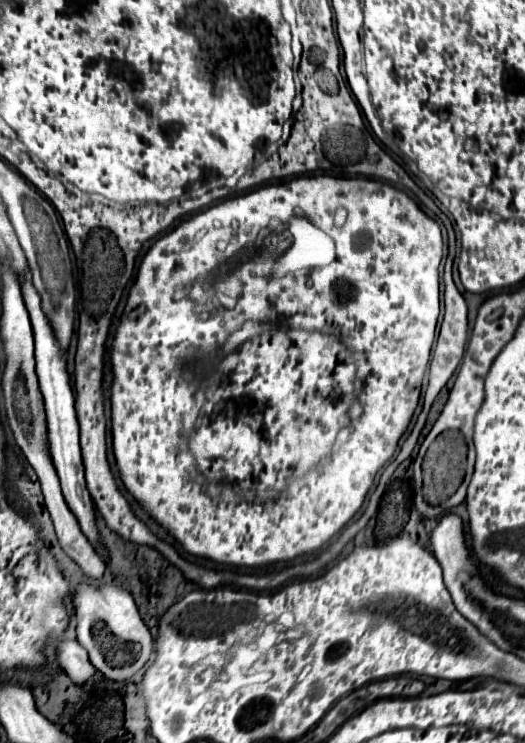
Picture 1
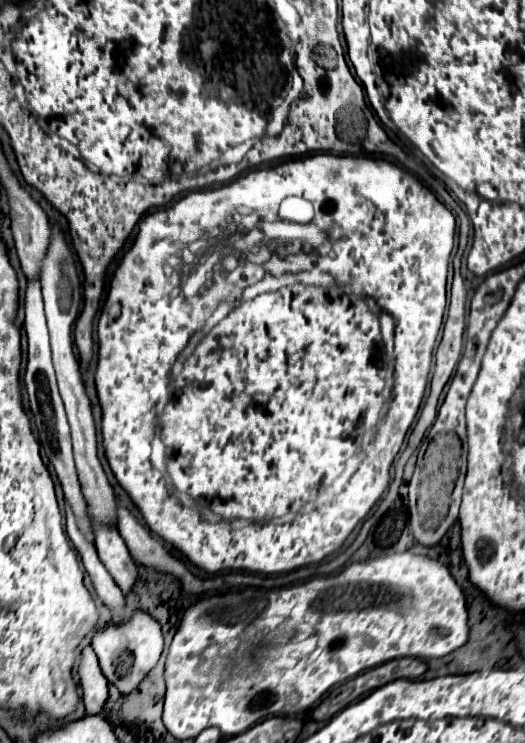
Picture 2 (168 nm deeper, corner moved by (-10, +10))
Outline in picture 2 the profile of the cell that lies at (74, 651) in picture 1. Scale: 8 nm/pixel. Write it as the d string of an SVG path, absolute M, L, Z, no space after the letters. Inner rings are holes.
M86 647L82 651L82 663L80 663L78 675L80 675L80 685L84 691L82 699L86 705L86 713L102 715L106 721L110 721L110 717L104 715L104 705L108 699L108 681L98 667L96 653L90 647Z

